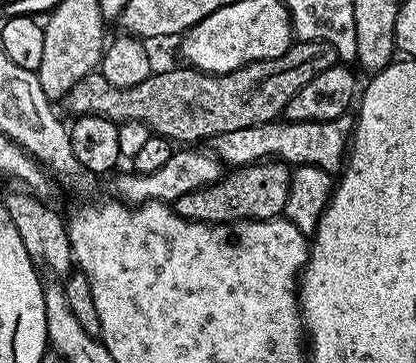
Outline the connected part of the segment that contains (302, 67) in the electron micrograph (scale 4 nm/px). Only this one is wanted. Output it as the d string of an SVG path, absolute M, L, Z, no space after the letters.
M294 41L287 52L278 58L268 58L262 62L248 62L238 70L226 74L207 74L203 70L184 68L185 70L158 69L143 84L135 84L135 88L115 88L107 81L107 76L94 72L83 76L79 84L71 88L71 92L63 100L63 106L70 110L70 115L103 116L110 118L115 124L122 122L144 122L150 131L168 138L177 144L201 144L223 132L235 132L239 128L251 128L255 124L263 124L280 119L285 113L285 105L303 88L303 84L311 84L319 72L327 72L327 68L338 65L339 52L337 46L326 42Z

